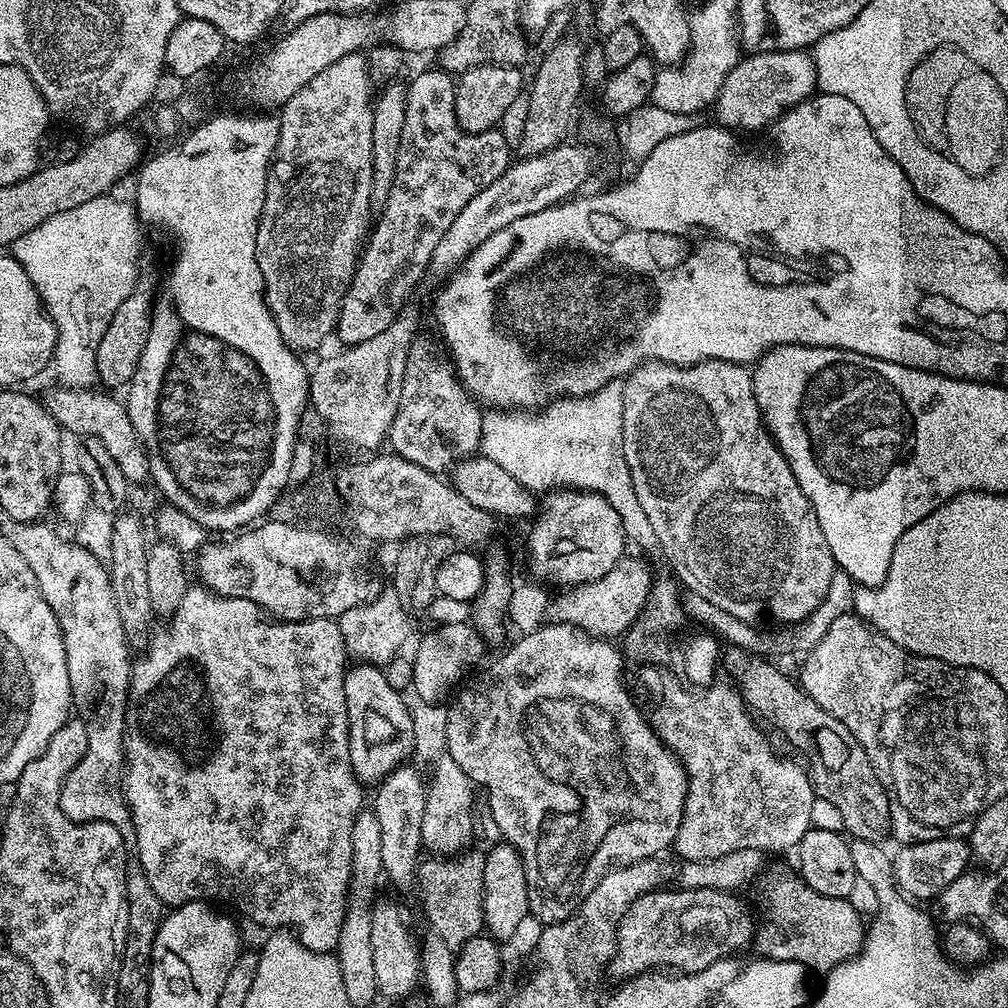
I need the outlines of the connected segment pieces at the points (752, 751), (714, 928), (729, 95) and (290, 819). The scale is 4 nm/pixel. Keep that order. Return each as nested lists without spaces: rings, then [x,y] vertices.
[[[680,692],[677,696],[664,696],[653,706],[652,714],[650,713],[650,723],[653,731],[656,732],[657,738],[661,740],[668,751],[674,753],[677,759],[680,760],[680,764],[684,767],[685,774],[688,776],[688,793],[686,794],[686,802],[684,803],[682,822],[678,826],[674,852],[677,852],[681,856],[681,861],[687,862],[690,860],[717,860],[718,858],[722,858],[724,854],[734,854],[736,850],[750,850],[751,848],[757,848],[759,852],[765,854],[784,852],[787,848],[788,851],[795,849],[796,843],[802,838],[802,834],[806,834],[814,824],[814,820],[812,820],[814,789],[809,769],[795,759],[792,759],[792,761],[787,760],[784,756],[779,756],[772,749],[771,742],[759,732],[761,729],[758,727],[757,721],[747,711],[741,710],[741,712],[732,713],[732,708],[728,704],[720,704],[715,708],[715,704],[720,700],[718,693],[710,693],[705,698],[704,705],[696,704],[692,708],[692,703],[695,700],[696,696],[692,692]]]
[[[677,887],[677,892],[664,892],[665,890],[657,890],[649,892],[647,896],[640,896],[631,904],[620,918],[619,924],[616,925],[616,953],[612,956],[610,972],[617,976],[617,981],[625,982],[633,977],[641,976],[644,972],[653,970],[679,970],[681,973],[701,972],[706,970],[714,962],[718,962],[724,957],[731,957],[733,954],[739,953],[739,948],[750,944],[754,936],[754,927],[752,928],[752,916],[748,913],[748,908],[739,900],[739,895],[730,892],[720,892],[717,888],[686,888]]]
[[[807,51],[802,52],[761,52],[748,54],[729,72],[729,76],[722,82],[720,93],[716,96],[714,111],[721,125],[740,134],[767,129],[783,112],[789,112],[804,100],[810,99],[817,91],[816,62]]]
[[[190,586],[182,598],[181,605],[170,617],[172,625],[164,628],[160,633],[151,637],[150,643],[143,649],[144,657],[137,659],[132,666],[130,678],[130,690],[128,691],[128,705],[126,706],[126,718],[124,719],[124,798],[128,804],[129,812],[133,818],[136,830],[136,843],[134,854],[138,859],[142,870],[145,871],[150,887],[156,893],[164,906],[185,904],[191,900],[203,900],[205,902],[217,902],[216,900],[232,900],[253,920],[261,924],[267,930],[294,930],[296,939],[315,952],[335,953],[336,944],[340,940],[340,931],[344,922],[344,914],[348,911],[348,887],[352,881],[352,847],[350,846],[350,830],[354,830],[356,816],[362,811],[360,804],[364,800],[365,789],[360,780],[354,774],[354,766],[350,762],[350,734],[348,733],[348,707],[346,706],[346,690],[344,689],[344,674],[350,657],[344,648],[342,631],[335,619],[331,620],[303,620],[302,622],[290,622],[269,618],[264,609],[244,598],[230,598],[219,596],[211,588],[203,586]]]

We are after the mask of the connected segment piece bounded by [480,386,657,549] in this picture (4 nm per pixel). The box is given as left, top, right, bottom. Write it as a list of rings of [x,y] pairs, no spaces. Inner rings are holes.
[[[609,386],[599,388],[598,391],[590,396],[582,396],[579,398],[556,398],[552,403],[547,405],[546,410],[541,416],[508,416],[512,414],[503,414],[501,411],[492,410],[487,413],[482,422],[482,438],[480,439],[480,447],[483,455],[490,457],[494,462],[498,462],[498,466],[502,466],[502,470],[506,470],[506,474],[510,474],[510,478],[514,478],[523,488],[529,488],[533,494],[544,494],[549,490],[579,490],[582,492],[596,492],[610,502],[610,506],[614,506],[614,510],[618,510],[618,518],[622,518],[624,523],[624,534],[629,541],[632,540],[636,544],[641,544],[644,548],[657,547],[654,538],[654,529],[650,526],[650,518],[646,518],[642,506],[638,503],[638,494],[634,494],[634,482],[630,478],[630,466],[626,466],[626,458],[622,450],[622,406],[624,405],[624,393],[619,387]]]

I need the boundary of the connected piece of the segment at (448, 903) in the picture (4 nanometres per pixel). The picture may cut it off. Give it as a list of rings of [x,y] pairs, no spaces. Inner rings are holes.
[[[464,850],[455,858],[424,858],[418,869],[418,892],[424,903],[431,935],[458,950],[470,938],[481,935],[484,927],[484,852]]]

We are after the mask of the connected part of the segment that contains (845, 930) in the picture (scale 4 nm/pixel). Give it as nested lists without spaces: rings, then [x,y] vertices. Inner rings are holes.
[[[795,871],[776,872],[773,876],[765,875],[764,880],[764,929],[757,931],[754,944],[760,947],[759,955],[766,960],[802,963],[808,970],[827,974],[838,967],[844,960],[850,960],[864,947],[866,920],[848,898],[826,898],[818,890],[810,890],[806,882]]]

